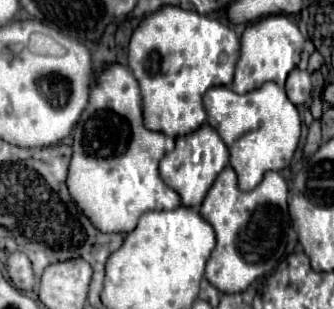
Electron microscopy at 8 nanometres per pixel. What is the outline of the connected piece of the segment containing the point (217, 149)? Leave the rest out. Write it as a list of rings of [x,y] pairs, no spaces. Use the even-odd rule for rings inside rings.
[[[204,123],[198,127],[194,133],[182,135],[176,139],[174,151],[166,153],[164,159],[160,161],[160,175],[170,185],[178,195],[182,197],[182,205],[194,207],[202,203],[202,197],[206,197],[210,185],[214,183],[214,177],[228,165],[228,149],[218,137],[218,133]]]

